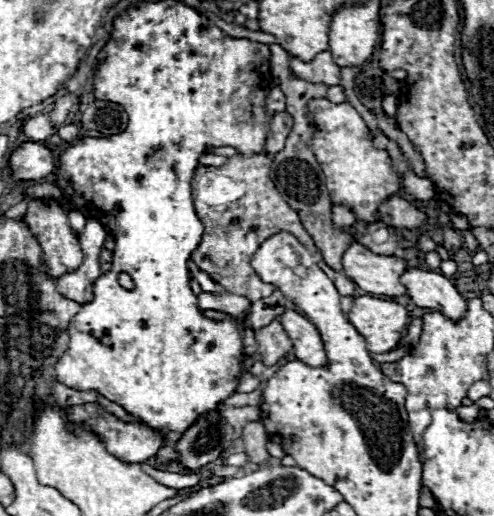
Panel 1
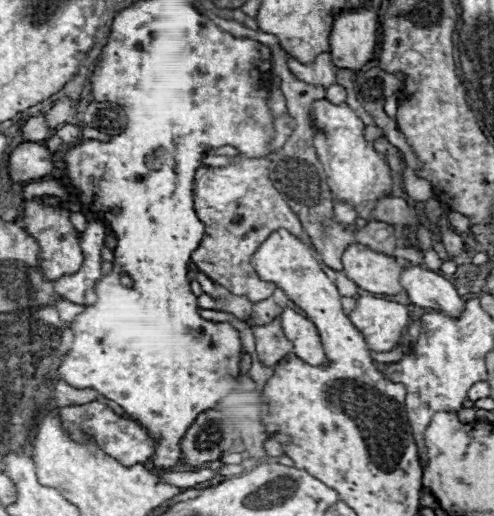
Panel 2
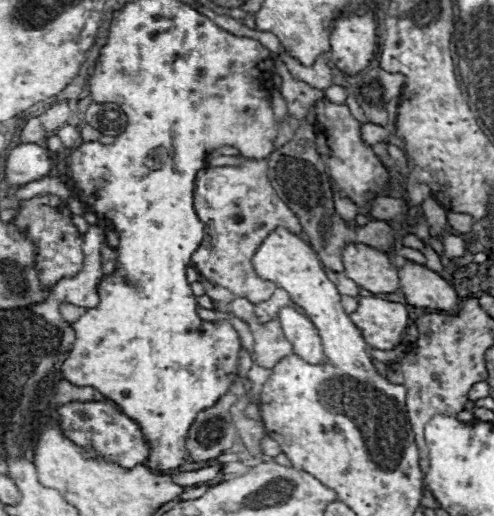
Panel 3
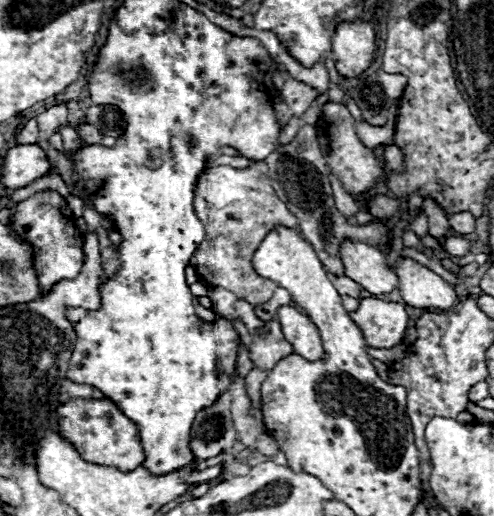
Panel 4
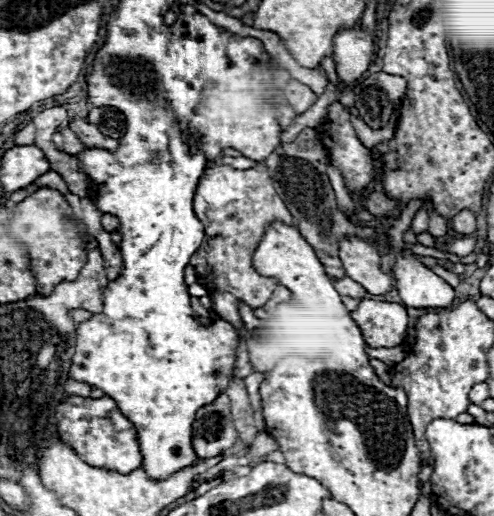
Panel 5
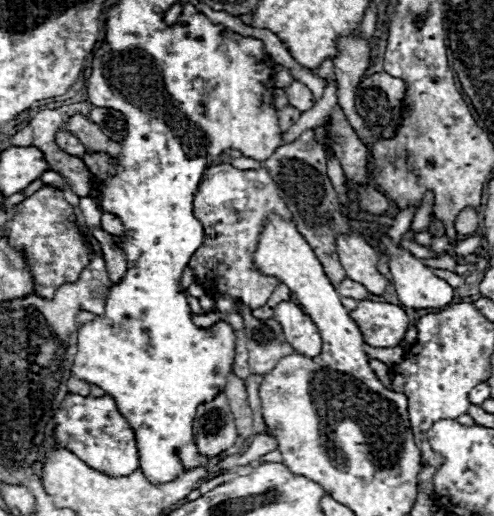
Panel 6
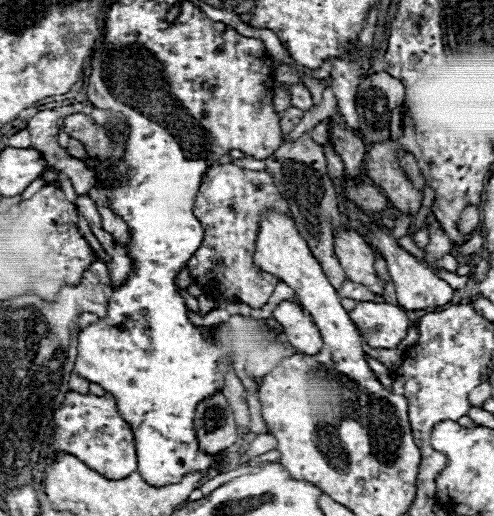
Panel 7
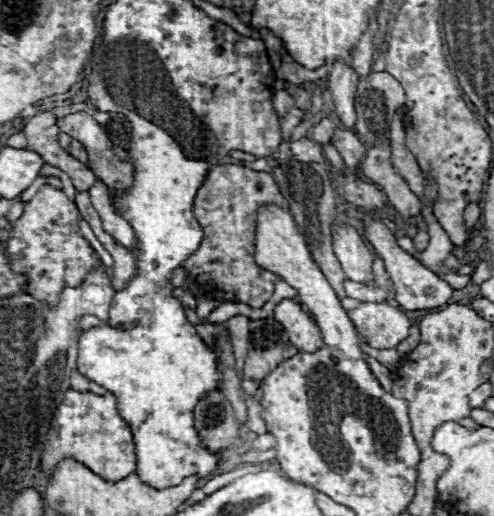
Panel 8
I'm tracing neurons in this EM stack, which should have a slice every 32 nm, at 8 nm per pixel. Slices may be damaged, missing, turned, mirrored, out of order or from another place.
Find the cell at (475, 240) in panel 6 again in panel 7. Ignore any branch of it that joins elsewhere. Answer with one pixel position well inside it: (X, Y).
(469, 247)

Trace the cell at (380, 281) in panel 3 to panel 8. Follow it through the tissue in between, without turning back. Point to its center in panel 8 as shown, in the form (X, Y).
(356, 257)

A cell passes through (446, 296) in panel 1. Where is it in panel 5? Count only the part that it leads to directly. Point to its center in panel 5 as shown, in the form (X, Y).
(418, 287)

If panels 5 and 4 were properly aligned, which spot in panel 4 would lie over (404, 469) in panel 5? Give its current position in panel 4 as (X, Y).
(404, 469)

